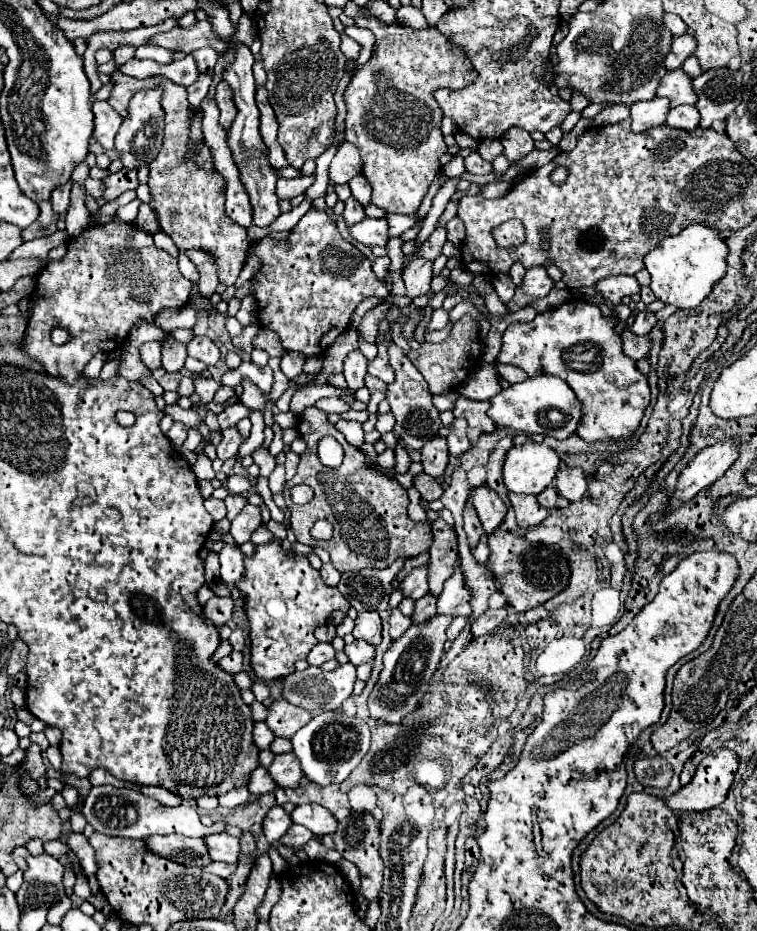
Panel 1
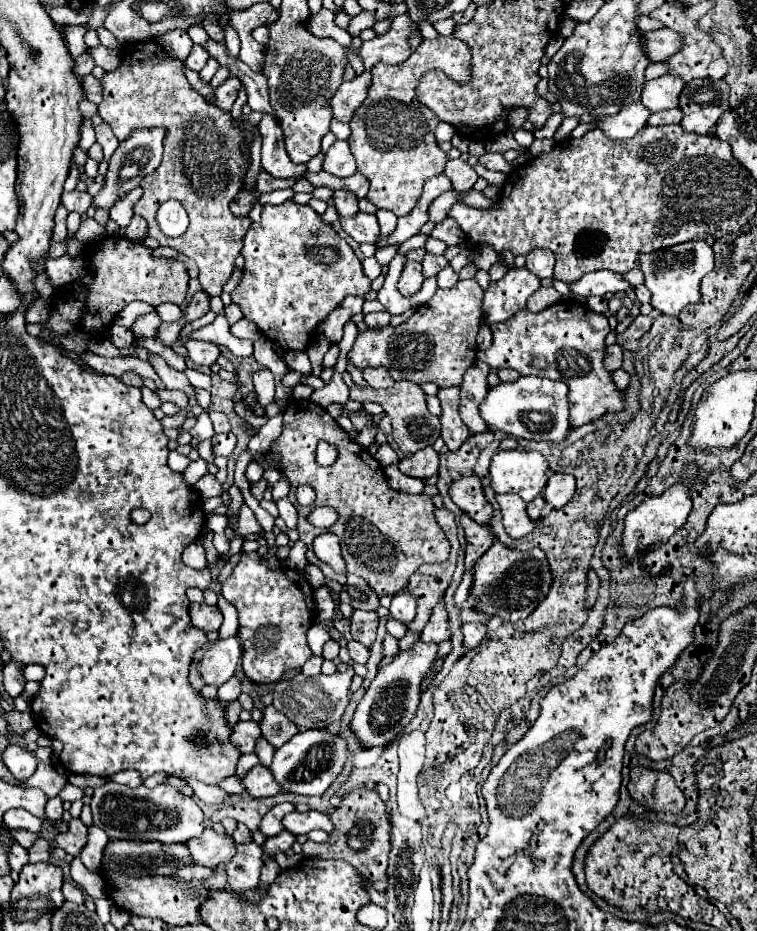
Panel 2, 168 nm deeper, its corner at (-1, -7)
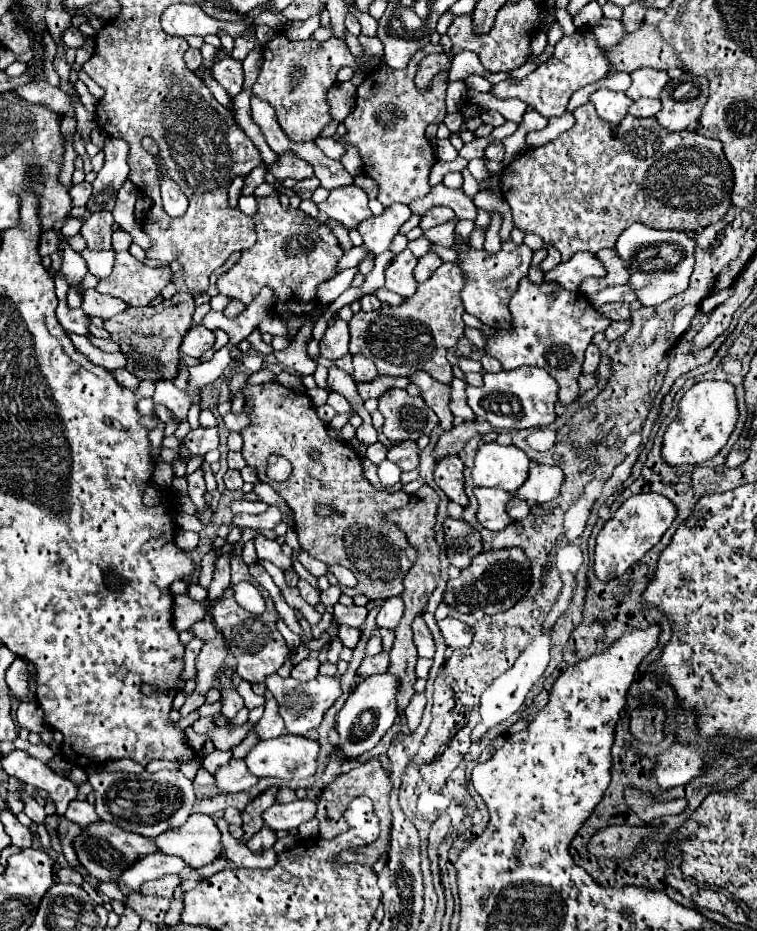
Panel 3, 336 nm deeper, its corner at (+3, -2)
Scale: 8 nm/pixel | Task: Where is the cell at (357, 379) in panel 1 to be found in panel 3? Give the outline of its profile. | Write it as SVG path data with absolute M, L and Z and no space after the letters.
M453 262L441 264L441 268L431 276L431 280L423 282L417 286L417 292L403 302L401 306L381 306L379 310L359 310L353 314L349 320L349 330L351 330L351 342L349 342L349 352L351 354L363 354L367 356L383 376L409 376L415 372L415 368L425 370L431 374L435 380L449 384L453 380L451 364L447 360L447 352L455 350L457 340L463 336L465 322L463 322L463 302L459 298L459 290L463 288L463 272L459 272L459 266Z

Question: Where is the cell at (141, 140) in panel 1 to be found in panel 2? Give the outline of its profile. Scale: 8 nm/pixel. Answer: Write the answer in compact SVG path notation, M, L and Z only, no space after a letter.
M143 127L143 129L135 129L129 139L119 143L119 147L115 149L115 153L111 155L111 161L109 161L105 187L93 199L95 207L109 209L121 195L135 189L143 181L143 175L149 175L151 169L155 171L155 167L159 167L161 155L163 155L163 137L165 137L165 131L161 127L155 127L155 129L145 129Z

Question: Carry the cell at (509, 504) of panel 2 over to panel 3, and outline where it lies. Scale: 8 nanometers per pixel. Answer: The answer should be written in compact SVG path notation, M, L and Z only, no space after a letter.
M473 488L473 494L479 502L477 522L487 530L503 530L511 520L507 520L505 504L511 498L509 492L497 488Z

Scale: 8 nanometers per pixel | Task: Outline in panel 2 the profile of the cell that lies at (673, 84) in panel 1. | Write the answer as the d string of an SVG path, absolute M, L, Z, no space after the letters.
M663 75L645 85L641 103L651 111L675 109L675 107L679 107L679 95L681 95L683 87L685 87L685 83L681 77Z

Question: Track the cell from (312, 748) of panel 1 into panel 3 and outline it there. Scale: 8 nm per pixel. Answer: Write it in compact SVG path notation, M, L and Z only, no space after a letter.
M281 734L277 738L271 740L261 740L257 742L249 754L245 756L245 764L249 768L251 774L255 776L273 776L273 778L281 778L281 780L301 780L301 778L311 778L317 770L317 752L319 752L319 744L315 740L309 738L301 738L301 736L291 736L291 734Z

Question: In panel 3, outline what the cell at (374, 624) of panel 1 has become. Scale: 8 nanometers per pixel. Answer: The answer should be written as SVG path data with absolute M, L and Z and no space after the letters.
M335 604L335 618L339 624L359 628L361 622L367 618L367 608L365 606L349 606L347 608L341 604Z

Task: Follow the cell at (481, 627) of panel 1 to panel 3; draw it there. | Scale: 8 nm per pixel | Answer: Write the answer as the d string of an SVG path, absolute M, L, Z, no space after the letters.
M445 618L445 620L437 620L437 626L449 648L467 648L473 640L471 628L467 624L463 624L461 620Z

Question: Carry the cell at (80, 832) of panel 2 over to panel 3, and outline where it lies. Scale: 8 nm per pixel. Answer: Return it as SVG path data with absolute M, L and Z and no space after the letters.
M21 792L21 802L23 802L23 806L25 806L25 814L33 820L33 822L37 822L37 824L43 824L43 820L45 820L45 810L43 810L43 806L39 806L31 796L27 796L25 792Z

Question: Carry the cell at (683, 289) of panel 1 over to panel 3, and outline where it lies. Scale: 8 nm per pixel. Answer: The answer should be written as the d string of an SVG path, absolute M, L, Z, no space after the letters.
M637 222L631 224L615 242L615 252L629 264L627 284L635 290L637 300L643 306L657 306L667 298L683 292L689 284L695 262L695 242L679 230L655 230Z

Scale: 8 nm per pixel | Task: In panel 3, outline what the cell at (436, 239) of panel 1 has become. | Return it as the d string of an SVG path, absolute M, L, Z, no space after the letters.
M429 252L429 254L425 254L423 258L419 258L419 264L417 264L417 268L415 268L415 280L421 284L421 282L425 282L425 280L429 280L431 278L431 274L441 266L439 264L439 256L437 254L433 254L433 252Z

